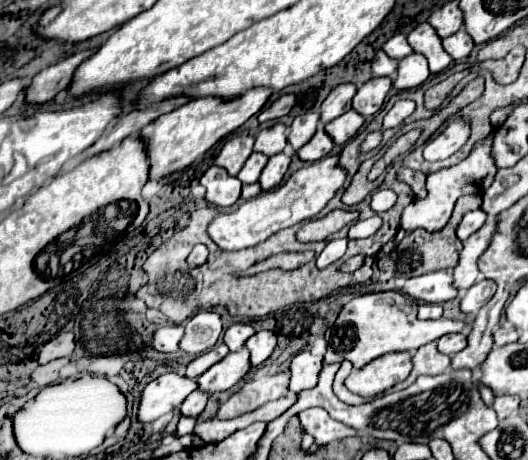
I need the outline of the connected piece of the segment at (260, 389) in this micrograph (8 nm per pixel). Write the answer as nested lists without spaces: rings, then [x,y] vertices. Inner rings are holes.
[[[276,373],[276,375],[260,375],[248,383],[244,383],[244,387],[234,393],[220,409],[216,419],[234,419],[240,417],[248,411],[258,409],[260,405],[280,399],[288,395],[288,375],[286,373]]]

